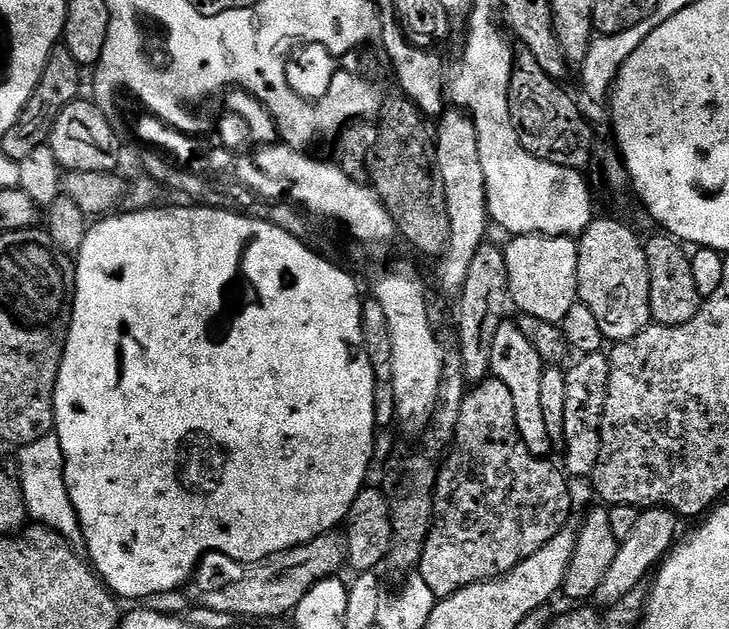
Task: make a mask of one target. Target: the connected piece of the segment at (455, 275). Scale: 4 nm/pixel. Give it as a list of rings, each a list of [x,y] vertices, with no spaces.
[[[460,110],[445,111],[439,117],[440,125],[434,128],[436,145],[436,174],[446,198],[446,214],[450,222],[448,246],[440,253],[436,264],[436,284],[444,292],[459,293],[470,271],[474,254],[485,243],[484,236],[490,229],[486,178],[482,170],[482,158],[478,154],[478,134],[471,116]]]

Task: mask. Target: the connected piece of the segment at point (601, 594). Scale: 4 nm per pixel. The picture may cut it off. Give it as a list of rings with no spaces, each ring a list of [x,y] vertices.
[[[645,508],[641,511],[637,525],[630,530],[629,537],[621,541],[610,570],[606,570],[606,578],[602,578],[602,586],[598,586],[594,597],[597,605],[616,604],[623,596],[641,587],[649,579],[653,568],[648,565],[648,560],[659,565],[677,543],[676,523],[676,513],[669,512],[666,508]]]

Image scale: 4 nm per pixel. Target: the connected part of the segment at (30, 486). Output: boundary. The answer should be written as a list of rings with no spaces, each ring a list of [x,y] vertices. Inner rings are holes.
[[[55,434],[46,438],[38,438],[38,442],[23,445],[19,452],[18,473],[22,490],[25,491],[25,504],[28,507],[29,517],[35,523],[44,525],[45,528],[54,529],[69,544],[83,545],[84,536],[80,532],[80,523],[74,506],[70,502],[70,494],[66,490],[64,481],[64,455],[60,439]]]

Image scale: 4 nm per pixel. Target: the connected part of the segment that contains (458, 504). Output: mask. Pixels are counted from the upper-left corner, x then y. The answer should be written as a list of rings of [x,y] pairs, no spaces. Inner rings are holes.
[[[481,380],[465,395],[456,437],[440,464],[432,525],[418,565],[418,573],[437,598],[514,570],[569,523],[569,481],[550,461],[526,450],[514,422],[514,398],[500,380]]]

